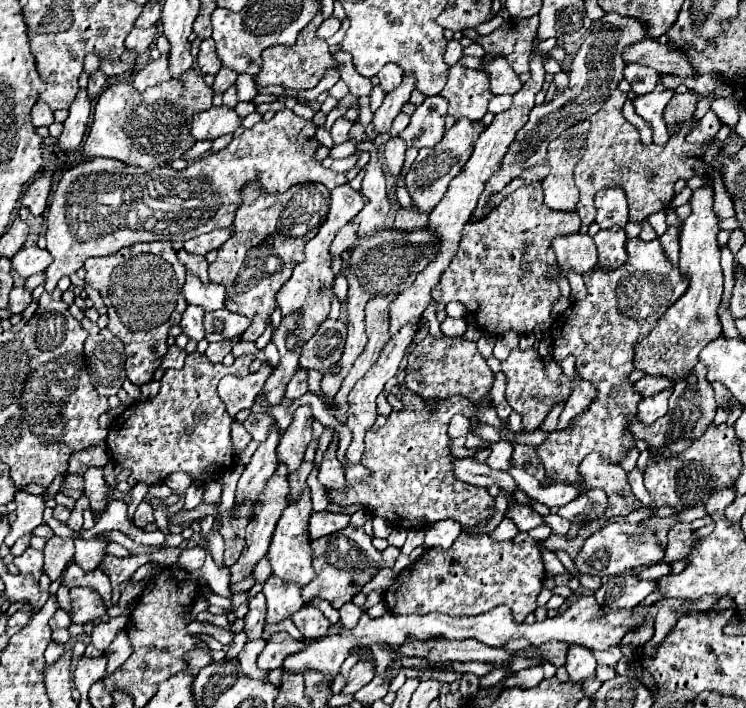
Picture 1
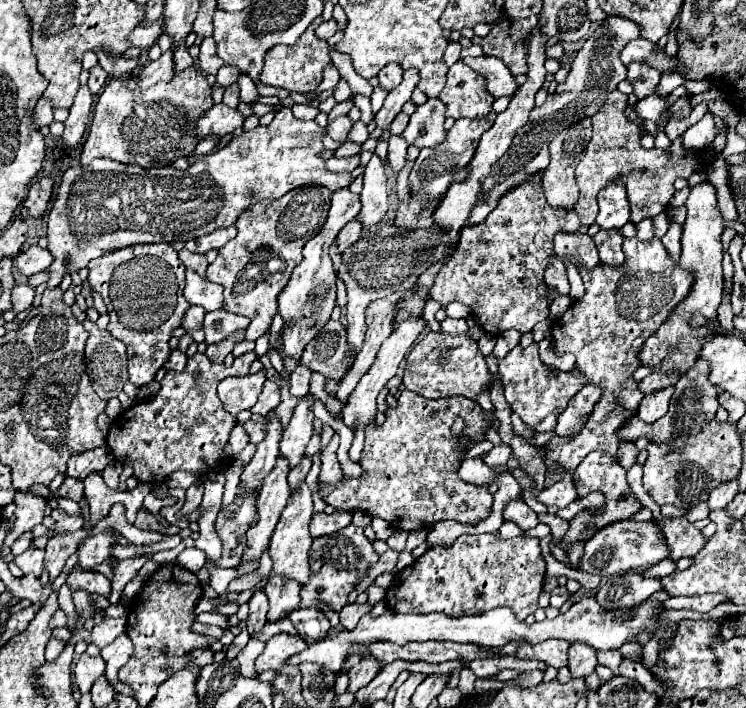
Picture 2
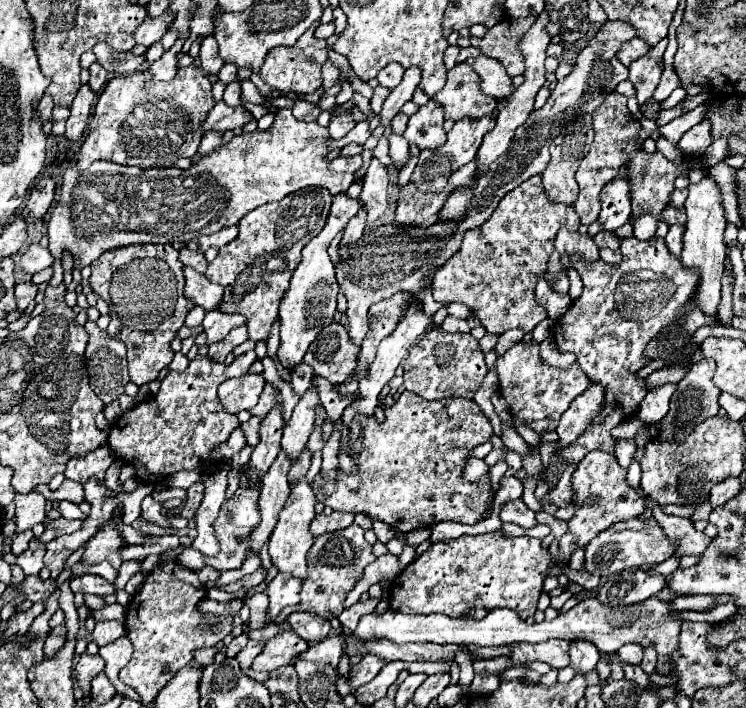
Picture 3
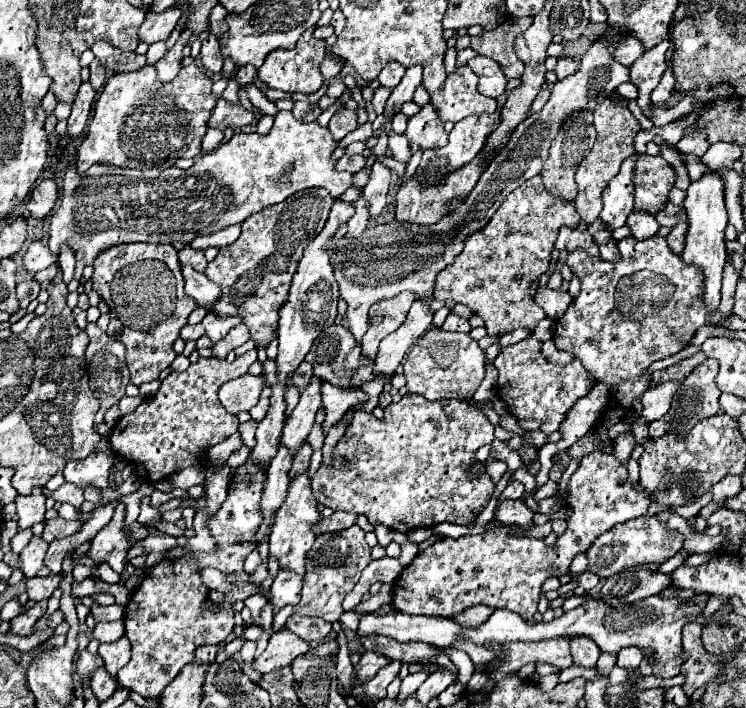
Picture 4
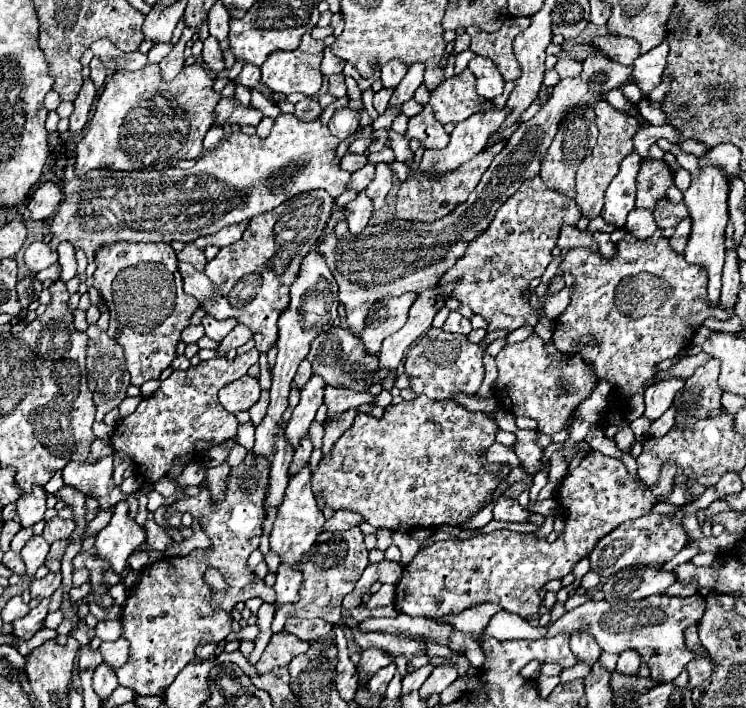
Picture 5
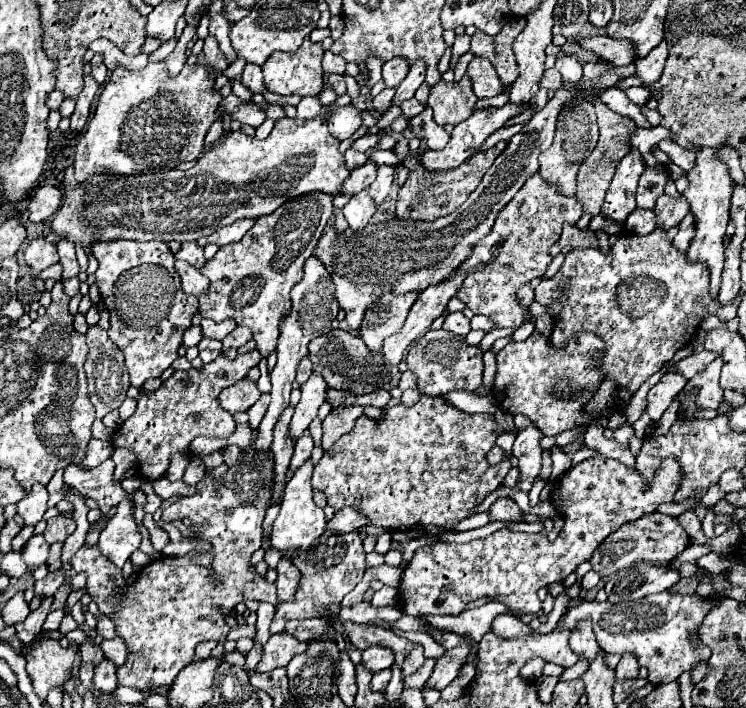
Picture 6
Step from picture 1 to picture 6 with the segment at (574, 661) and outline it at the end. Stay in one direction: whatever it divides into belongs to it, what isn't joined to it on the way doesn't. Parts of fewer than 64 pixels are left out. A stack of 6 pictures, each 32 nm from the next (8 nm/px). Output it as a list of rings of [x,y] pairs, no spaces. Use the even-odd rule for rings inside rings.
[[[580,620],[576,624],[576,628],[570,632],[570,648],[578,656],[584,656],[586,660],[592,660],[592,656],[596,656],[596,652],[600,652],[600,646],[598,646],[594,630],[592,630],[592,620]]]

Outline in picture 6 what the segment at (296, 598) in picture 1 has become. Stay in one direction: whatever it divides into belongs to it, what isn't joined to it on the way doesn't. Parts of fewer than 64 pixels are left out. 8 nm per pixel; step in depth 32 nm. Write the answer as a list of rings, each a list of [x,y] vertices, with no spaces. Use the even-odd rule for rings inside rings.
[[[282,558],[278,562],[276,570],[278,570],[278,580],[276,580],[278,598],[280,598],[280,602],[288,602],[288,600],[292,600],[292,596],[298,588],[300,572],[296,572],[296,566],[288,558]]]

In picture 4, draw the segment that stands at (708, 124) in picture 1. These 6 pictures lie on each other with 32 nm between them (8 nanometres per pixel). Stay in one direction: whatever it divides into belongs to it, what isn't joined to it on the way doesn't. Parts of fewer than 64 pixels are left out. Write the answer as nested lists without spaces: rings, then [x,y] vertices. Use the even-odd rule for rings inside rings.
[[[692,132],[692,134],[688,134],[688,136],[684,136],[678,144],[676,144],[676,148],[680,150],[680,152],[684,152],[684,154],[694,154],[694,156],[704,156],[706,154],[706,150],[708,150],[708,140],[704,142],[704,136],[700,136],[700,132]]]

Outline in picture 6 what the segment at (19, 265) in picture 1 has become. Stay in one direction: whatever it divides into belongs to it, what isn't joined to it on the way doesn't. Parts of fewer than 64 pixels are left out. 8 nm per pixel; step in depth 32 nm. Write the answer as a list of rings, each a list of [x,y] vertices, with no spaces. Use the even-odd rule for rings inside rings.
[[[38,238],[38,240],[32,240],[28,244],[28,248],[24,250],[24,260],[32,270],[40,272],[40,270],[56,264],[60,258],[56,252],[56,244],[48,244],[44,238]]]

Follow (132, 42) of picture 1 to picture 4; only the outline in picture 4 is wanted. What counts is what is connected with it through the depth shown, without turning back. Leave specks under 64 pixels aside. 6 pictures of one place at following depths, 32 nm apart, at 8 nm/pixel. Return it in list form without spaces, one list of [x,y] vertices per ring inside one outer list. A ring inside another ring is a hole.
[[[172,6],[160,14],[156,12],[148,12],[144,24],[140,26],[140,40],[146,44],[154,44],[154,42],[164,42],[168,40],[170,32],[176,28],[178,18],[180,18],[182,8],[180,6]]]

